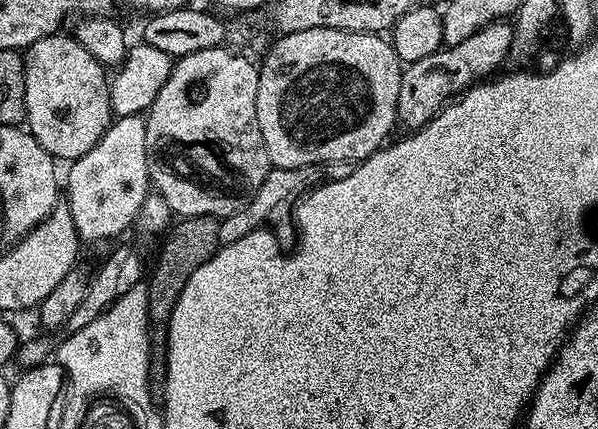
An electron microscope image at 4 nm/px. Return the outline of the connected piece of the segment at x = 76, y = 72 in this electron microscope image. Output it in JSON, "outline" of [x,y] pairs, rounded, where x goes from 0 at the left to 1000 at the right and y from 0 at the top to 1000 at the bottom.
{"outline":[[[117,79],[75,82],[69,96],[42,119],[42,235],[45,238],[45,273],[42,280],[43,303],[54,319],[94,373],[124,375],[132,371],[162,329],[169,329],[172,312],[189,284],[186,263],[186,205],[182,175],[174,149],[162,145]]]}

